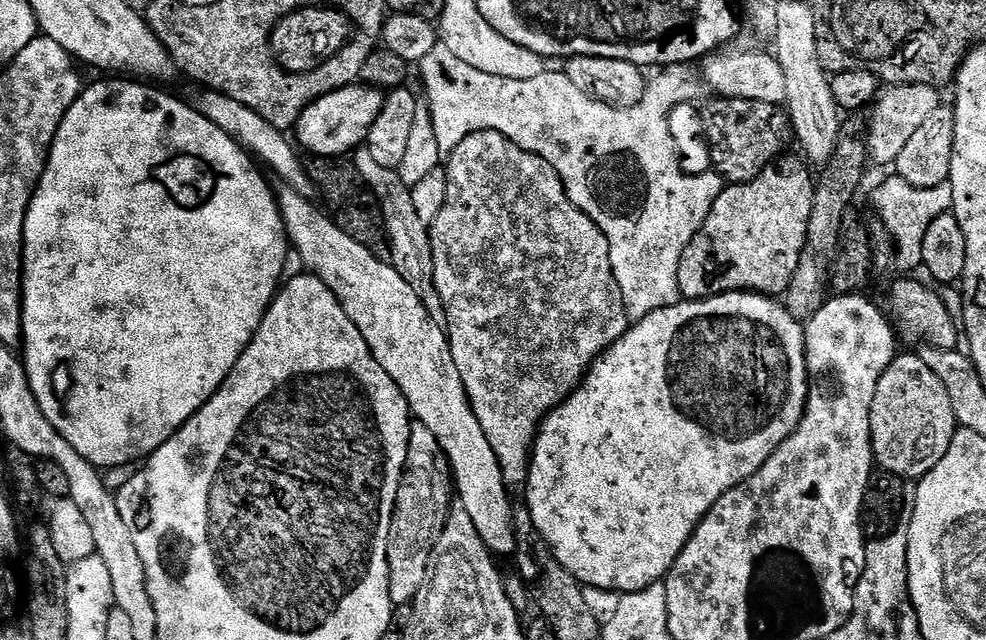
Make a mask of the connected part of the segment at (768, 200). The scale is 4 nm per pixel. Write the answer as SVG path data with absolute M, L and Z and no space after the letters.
M788 155L768 164L758 178L745 184L728 184L718 194L706 222L686 246L678 266L678 286L684 300L704 300L727 292L758 292L773 298L787 293L794 270L798 270L798 258L802 258L816 193L809 165L799 155Z

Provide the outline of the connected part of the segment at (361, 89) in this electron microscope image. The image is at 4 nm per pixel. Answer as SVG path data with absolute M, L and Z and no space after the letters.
M363 82L334 90L318 98L300 115L300 121L296 123L295 131L304 132L303 151L321 152L324 155L321 157L324 158L347 157L367 141L374 122L378 122L378 116L382 114L385 99L385 93L381 89L369 87Z

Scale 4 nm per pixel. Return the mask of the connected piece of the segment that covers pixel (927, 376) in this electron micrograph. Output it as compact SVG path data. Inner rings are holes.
M897 355L892 365L882 374L882 378L878 378L878 390L874 390L874 406L870 406L870 434L872 435L872 454L875 463L883 471L898 474L909 482L919 481L921 476L924 476L930 470L934 470L934 466L938 466L938 462L942 462L942 458L946 458L946 450L950 450L950 442L954 438L957 427L954 406L950 406L950 394L946 394L946 386L942 382L942 378L938 378L938 374L934 374L934 370L930 370L930 366L926 366L926 362L922 362L919 355Z

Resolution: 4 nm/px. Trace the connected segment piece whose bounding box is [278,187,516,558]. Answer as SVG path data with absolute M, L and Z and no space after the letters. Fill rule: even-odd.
M285 187L278 196L280 213L284 219L284 229L288 231L291 247L300 255L300 260L305 264L311 275L317 276L338 298L342 310L358 326L362 338L370 346L374 358L394 378L394 382L402 390L402 394L408 403L408 411L419 423L425 424L438 438L438 446L448 459L448 465L452 467L452 479L454 492L458 502L470 514L474 521L474 530L482 538L482 542L492 553L493 557L511 557L516 551L516 528L512 525L512 513L514 503L508 495L510 489L502 478L502 466L498 466L498 457L490 447L482 426L478 426L478 418L474 418L474 410L468 401L467 390L462 386L462 374L458 374L458 366L454 366L454 354L452 347L448 345L448 333L434 318L428 316L426 306L422 306L422 298L411 288L406 279L398 274L398 270L392 268L387 260L380 260L362 242L356 240L351 231L345 230L339 223L335 224L324 212L319 212L313 201L302 198L293 188Z

